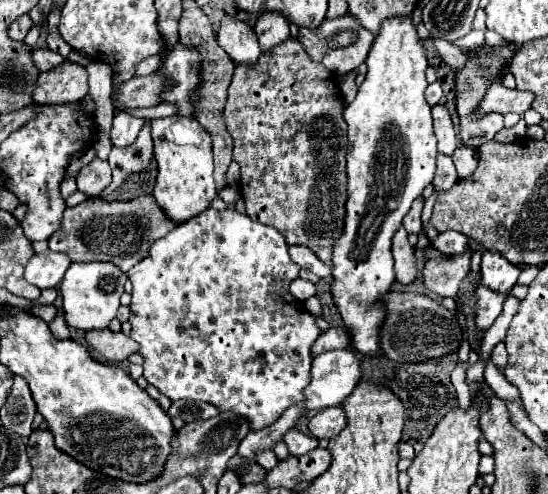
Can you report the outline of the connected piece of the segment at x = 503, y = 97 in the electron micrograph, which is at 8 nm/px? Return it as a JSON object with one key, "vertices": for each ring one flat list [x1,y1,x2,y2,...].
{"vertices":[[492,80,488,82,486,94,480,100,476,112,472,112,474,120,480,120,484,116,488,116,488,112,498,112,498,114,524,114,530,104,532,104,532,94,530,92,522,92,522,90,510,90,506,88,500,80]]}

